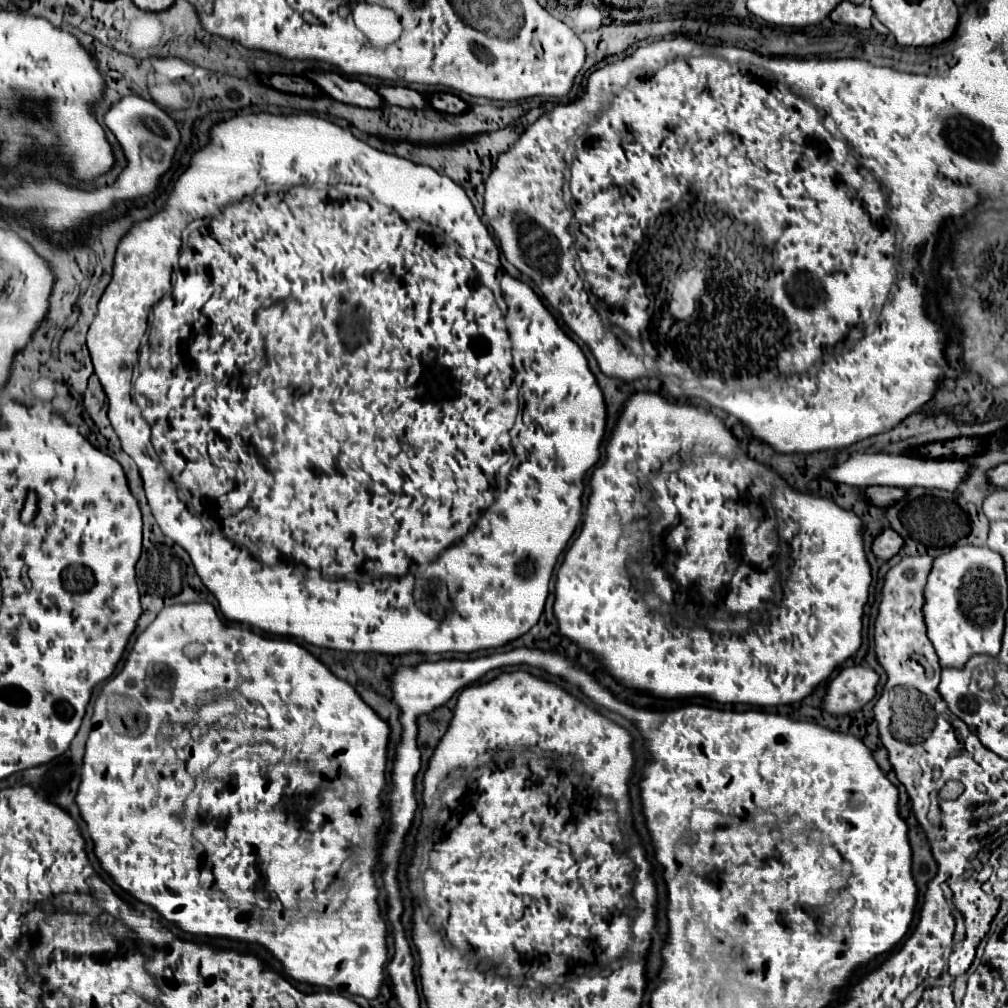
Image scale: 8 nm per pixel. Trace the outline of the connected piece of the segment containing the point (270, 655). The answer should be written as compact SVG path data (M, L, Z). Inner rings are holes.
M186 603L186 605L170 605L164 607L158 617L148 625L146 631L142 631L132 647L132 651L126 657L126 663L122 667L122 671L110 679L104 689L102 695L96 701L96 709L94 709L94 717L92 717L92 733L88 737L86 743L86 755L84 755L84 767L82 767L82 783L76 795L76 803L80 807L80 815L82 819L88 823L88 833L94 841L94 853L100 859L104 871L108 871L112 875L112 879L128 893L132 893L138 901L144 901L152 907L156 907L164 919L176 923L180 929L194 933L194 935L208 935L208 937L228 937L228 939L236 939L236 941L254 941L264 945L278 961L282 961L284 971L294 977L296 981L304 981L310 985L318 985L318 987L326 987L326 989L344 989L350 987L350 993L354 995L362 995L366 999L374 999L378 997L380 985L384 981L384 973L386 973L386 923L380 917L380 909L376 903L378 897L378 889L372 877L372 869L376 865L376 857L378 857L378 845L376 845L376 829L382 825L382 813L380 813L380 791L384 789L384 767L386 767L386 743L388 743L388 725L360 699L360 695L356 695L356 691L342 679L338 679L328 667L324 667L312 653L308 653L304 647L296 645L290 639L268 639L262 637L254 631L250 631L244 625L226 625L218 613L214 611L214 607L210 603ZM106 695L128 695L132 699L136 699L140 703L140 707L146 713L146 727L142 733L138 735L122 735L118 731L114 731L114 727L108 721L108 713L106 713ZM208 713L214 713L214 719L226 719L224 723L220 721L210 721ZM198 731L208 733L208 737L204 735L204 745L208 743L208 749L220 757L220 755L228 755L232 749L240 747L240 745L248 745L248 743L262 743L268 741L274 749L280 749L286 757L286 765L278 763L276 767L266 767L262 765L260 759L240 759L232 765L232 773L234 773L234 783L226 783L226 781L212 781L206 785L206 789L200 795L202 801L202 809L208 811L210 815L210 825L214 827L204 851L200 851L202 855L206 853L206 863L210 865L210 869L214 871L216 879L226 879L226 887L228 889L216 890L216 879L212 879L212 871L200 871L200 863L204 863L204 859L200 859L200 855L196 855L196 849L192 847L192 831L184 827L182 823L182 805L184 799L190 791L186 789L194 789L194 777L192 777L192 767L182 767L180 771L180 763L190 761L190 755L194 755L192 751L196 749L196 745L200 745L198 741L190 741L186 747L182 747L180 739L184 733L190 733L190 739L198 739ZM308 753L312 755L324 755L324 759L312 759ZM190 773L190 785L186 783L186 775ZM266 847L276 847L274 849L274 863L270 863L270 853ZM340 873L340 893L344 895L344 899L334 899L332 895L330 899L326 897L326 889L330 887L330 883L334 881L332 877Z

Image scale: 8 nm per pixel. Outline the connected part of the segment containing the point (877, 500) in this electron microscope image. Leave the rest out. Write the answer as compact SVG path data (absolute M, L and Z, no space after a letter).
M874 485L874 487L864 489L864 497L874 507L888 507L888 505L892 505L898 499L904 497L904 489L898 489L898 487L876 487Z

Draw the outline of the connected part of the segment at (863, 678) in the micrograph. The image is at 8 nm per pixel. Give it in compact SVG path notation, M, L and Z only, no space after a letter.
M852 665L828 683L822 699L822 709L834 717L860 711L876 695L878 675L866 665Z

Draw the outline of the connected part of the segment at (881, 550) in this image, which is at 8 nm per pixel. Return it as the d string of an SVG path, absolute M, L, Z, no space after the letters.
M884 529L880 535L876 535L876 539L872 541L872 553L876 559L888 561L890 557L894 557L900 547L904 545L904 541L900 539L900 535L896 535L896 531L892 529Z

